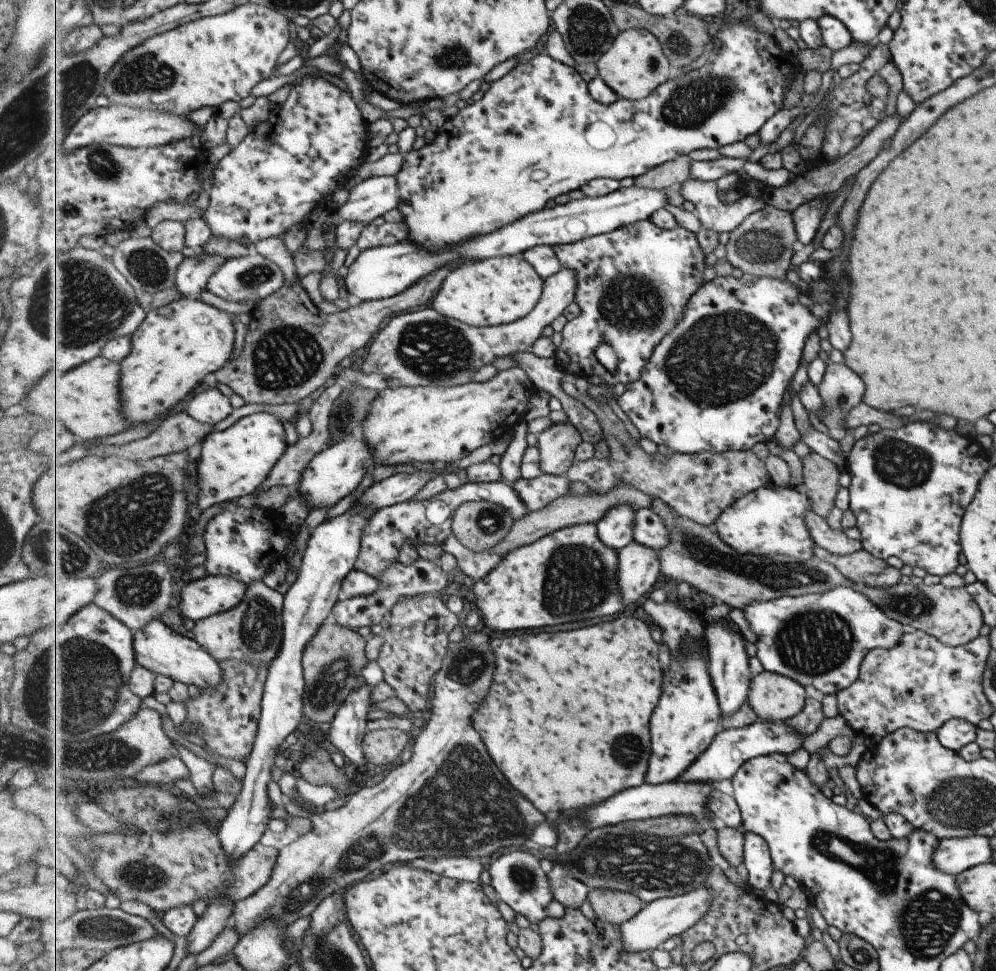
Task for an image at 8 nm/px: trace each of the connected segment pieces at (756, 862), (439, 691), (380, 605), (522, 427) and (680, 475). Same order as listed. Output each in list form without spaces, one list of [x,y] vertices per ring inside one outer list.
[[[747,831],[745,836],[744,864],[748,870],[748,887],[767,890],[772,885],[775,874],[772,860],[772,849],[763,836]]]
[[[479,626],[465,633],[465,636],[465,640],[449,646],[443,668],[436,675],[434,698],[430,704],[431,716],[426,719],[426,726],[416,732],[412,756],[408,762],[396,766],[380,784],[353,791],[347,804],[335,811],[311,814],[292,800],[284,800],[285,812],[293,817],[308,819],[311,830],[303,836],[296,836],[292,843],[280,851],[272,880],[261,891],[237,904],[232,924],[237,928],[239,940],[261,926],[261,922],[274,917],[285,926],[299,918],[311,917],[322,900],[329,899],[337,892],[347,892],[360,880],[365,880],[367,874],[383,873],[383,869],[392,864],[411,863],[422,857],[464,855],[480,858],[488,866],[511,850],[533,846],[530,842],[533,828],[550,816],[539,812],[525,796],[521,796],[521,792],[509,788],[511,784],[493,762],[484,738],[473,724],[477,708],[484,704],[485,698],[492,692],[493,680],[496,680],[497,662],[490,641],[492,635]]]
[[[418,558],[411,565],[403,565],[401,562],[391,564],[389,568],[381,574],[375,576],[377,582],[381,584],[381,588],[371,594],[371,596],[357,596],[356,598],[342,597],[335,608],[333,608],[333,619],[340,626],[354,628],[363,631],[373,625],[381,625],[383,616],[387,613],[392,613],[392,609],[406,597],[418,596],[419,594],[437,594],[443,592],[443,588],[449,584],[451,578],[447,572],[441,570],[439,560],[425,560]]]
[[[525,422],[517,426],[513,439],[499,463],[502,480],[509,485],[515,484],[522,478],[523,456],[526,448],[529,448],[529,444],[526,444],[529,434],[527,424],[528,422]]]
[[[566,373],[563,380],[563,390],[581,400],[584,406],[595,412],[599,423],[604,430],[603,438],[611,448],[608,458],[599,460],[592,457],[590,460],[577,461],[567,472],[567,478],[572,482],[580,481],[590,487],[589,493],[607,494],[619,486],[623,480],[627,486],[639,488],[649,496],[661,498],[665,504],[698,524],[713,527],[715,520],[720,520],[721,514],[736,504],[743,496],[759,488],[770,485],[766,460],[759,458],[750,449],[747,451],[726,451],[723,453],[701,452],[698,454],[649,454],[643,450],[641,444],[633,440],[627,432],[623,420],[613,412],[609,404],[601,404],[597,398],[589,394],[589,380],[587,377]]]

